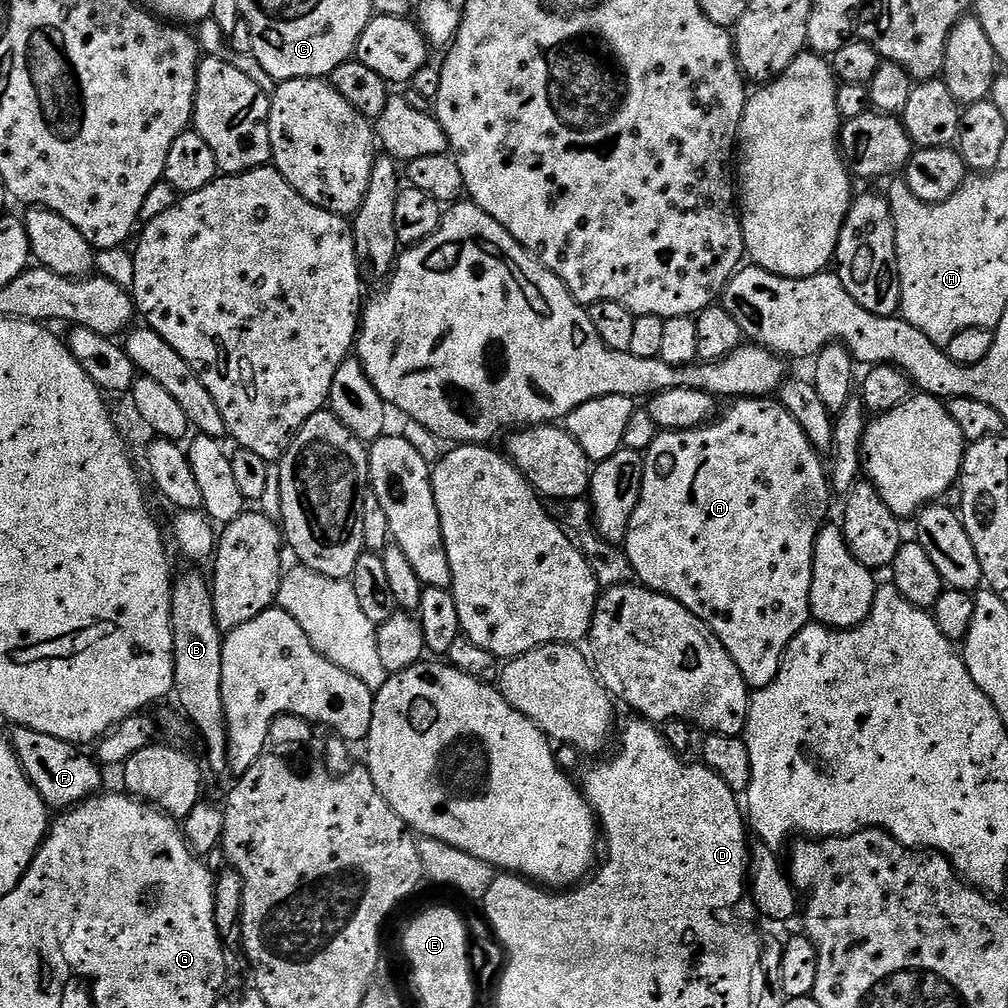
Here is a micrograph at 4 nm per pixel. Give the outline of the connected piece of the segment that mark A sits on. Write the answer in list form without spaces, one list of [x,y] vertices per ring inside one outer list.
[[[746,396],[736,398],[724,413],[721,411],[715,418],[694,428],[683,428],[680,432],[661,431],[644,456],[644,473],[642,474],[642,490],[638,498],[638,506],[634,506],[634,514],[630,518],[628,532],[624,536],[623,550],[628,556],[635,579],[651,592],[660,592],[664,596],[674,598],[690,614],[694,614],[722,642],[722,646],[734,658],[734,666],[742,674],[749,689],[765,688],[774,682],[784,657],[784,651],[790,646],[792,639],[810,623],[810,582],[812,581],[812,559],[814,558],[814,542],[824,527],[828,516],[828,492],[830,493],[830,476],[821,453],[816,451],[810,442],[806,430],[794,422],[794,418],[780,405],[779,399],[766,396]]]

